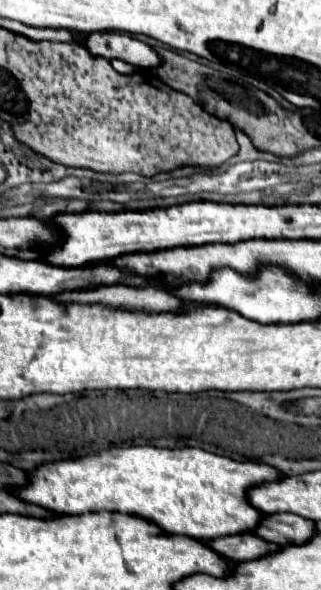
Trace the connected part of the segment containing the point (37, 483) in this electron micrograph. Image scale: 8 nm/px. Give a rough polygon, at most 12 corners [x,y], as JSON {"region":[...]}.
{"region":[[111,448],[29,472],[19,498],[123,512],[195,540],[247,534],[267,464]]}

